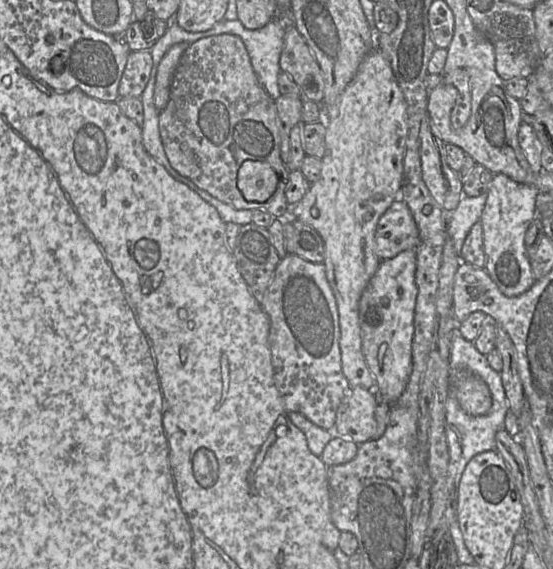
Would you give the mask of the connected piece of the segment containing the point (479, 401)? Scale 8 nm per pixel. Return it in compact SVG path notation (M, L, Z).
M469 370L451 373L450 387L460 407L469 415L482 416L492 406L490 390L484 380Z

